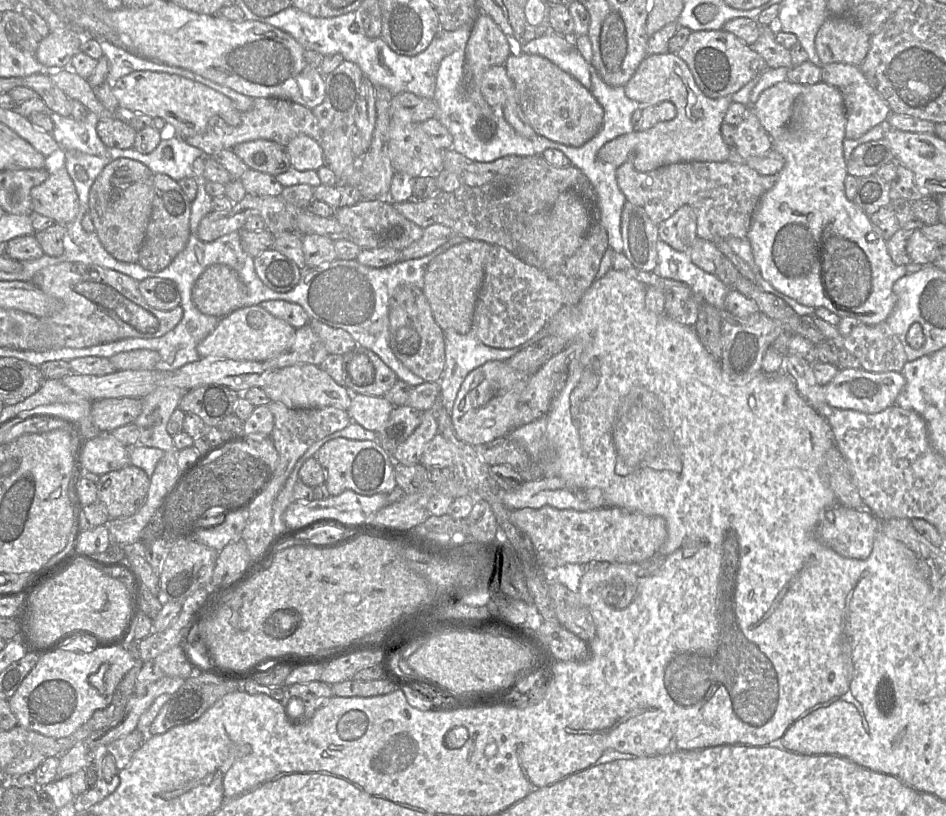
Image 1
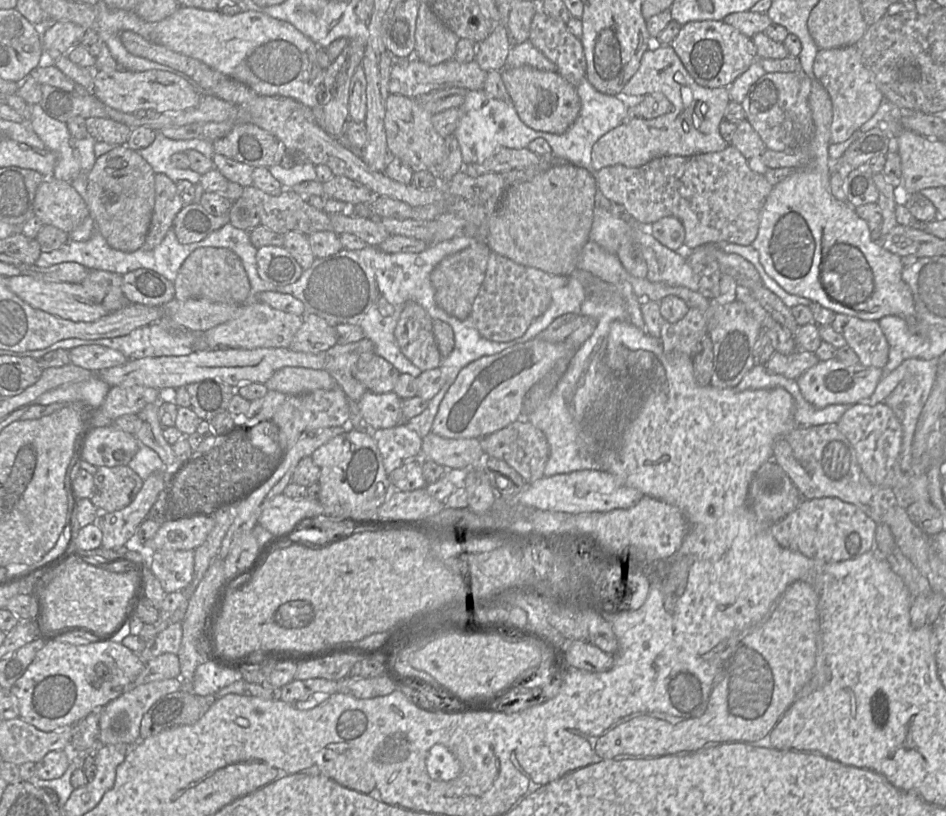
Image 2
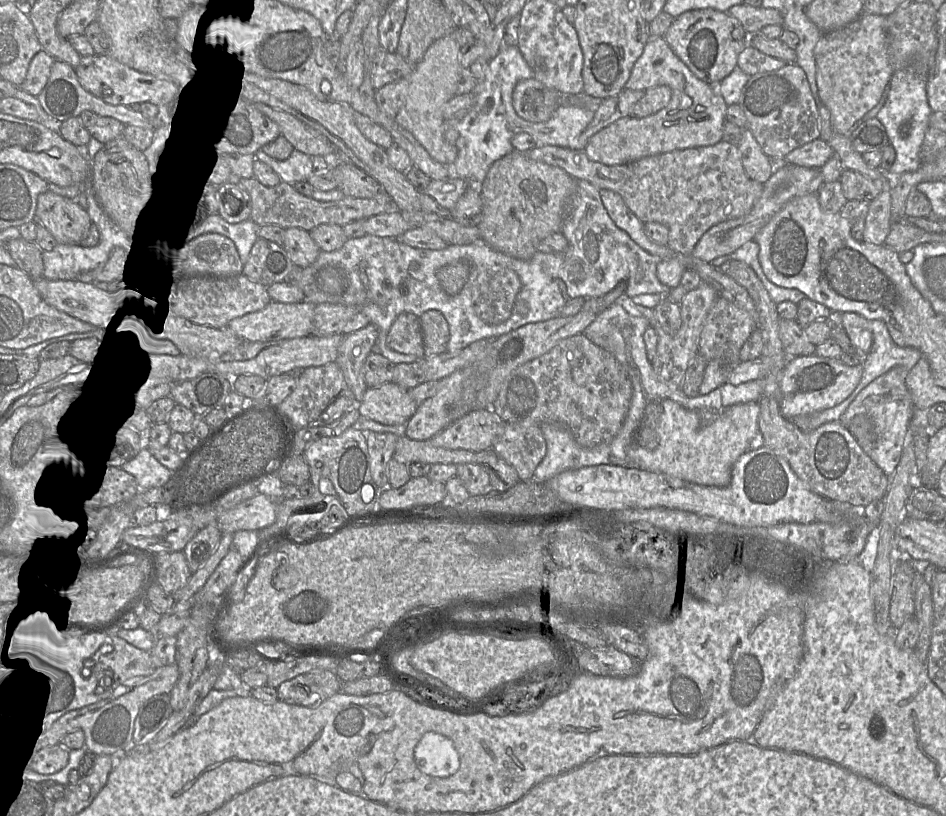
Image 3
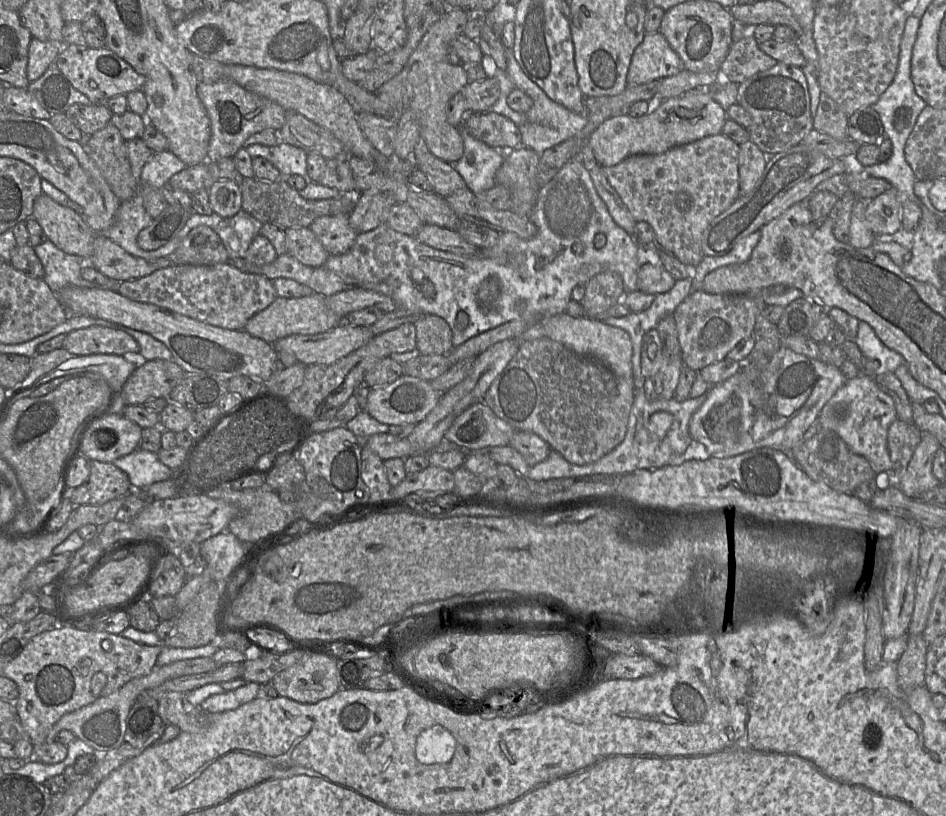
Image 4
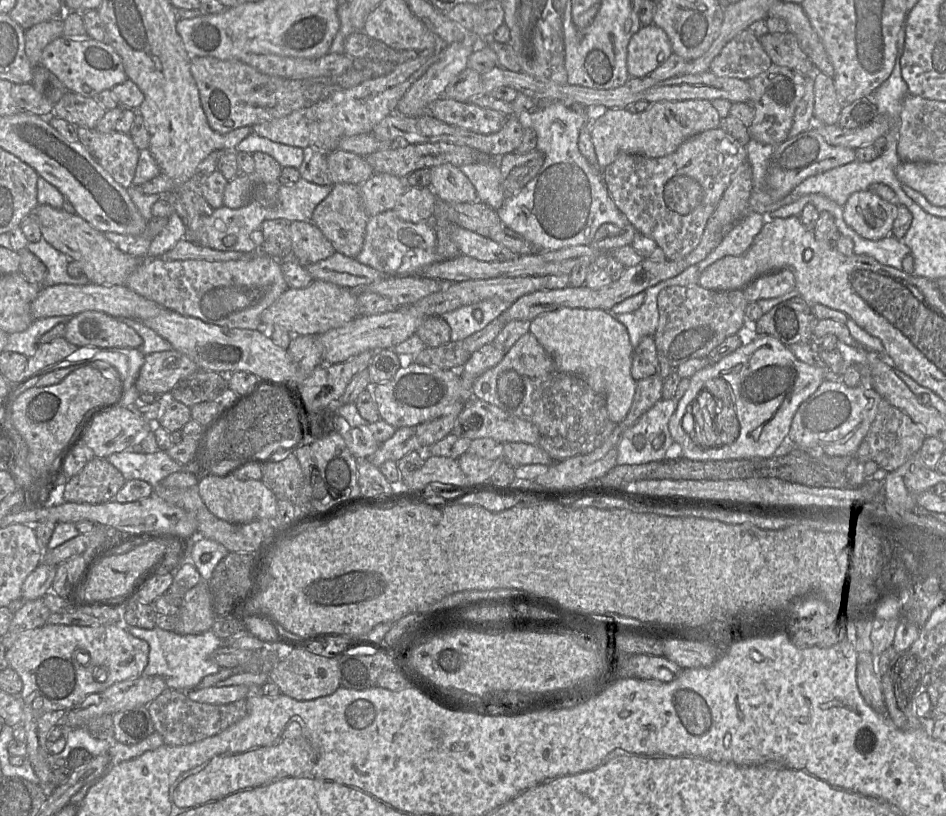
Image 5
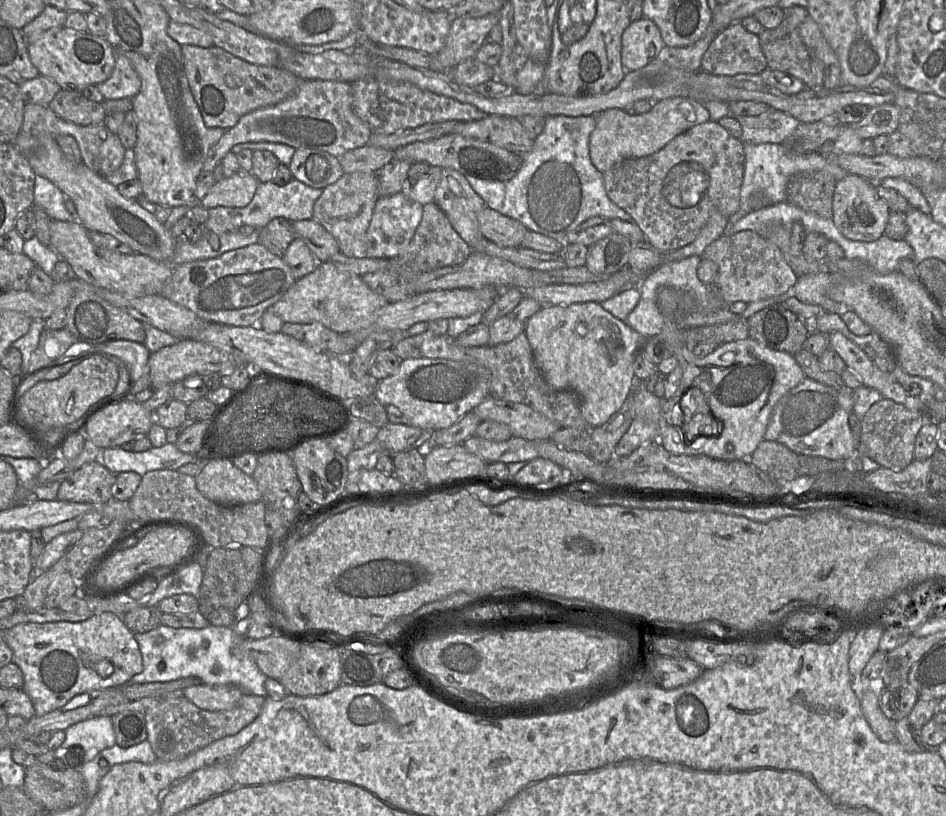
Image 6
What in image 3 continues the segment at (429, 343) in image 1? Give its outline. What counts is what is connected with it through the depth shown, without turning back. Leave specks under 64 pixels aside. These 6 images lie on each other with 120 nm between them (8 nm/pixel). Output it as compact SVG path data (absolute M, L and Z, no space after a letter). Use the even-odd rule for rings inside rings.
M413 313L400 314L387 334L386 344L396 352L423 359L424 343L420 318Z

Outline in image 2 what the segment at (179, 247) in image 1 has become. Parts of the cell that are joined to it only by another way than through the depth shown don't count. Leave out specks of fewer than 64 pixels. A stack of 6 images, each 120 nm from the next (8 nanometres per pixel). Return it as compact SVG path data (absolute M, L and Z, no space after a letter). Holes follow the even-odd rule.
M155 174L155 204L149 230L142 246L144 250L152 250L158 246L168 231L184 203L177 191L176 183L165 174Z

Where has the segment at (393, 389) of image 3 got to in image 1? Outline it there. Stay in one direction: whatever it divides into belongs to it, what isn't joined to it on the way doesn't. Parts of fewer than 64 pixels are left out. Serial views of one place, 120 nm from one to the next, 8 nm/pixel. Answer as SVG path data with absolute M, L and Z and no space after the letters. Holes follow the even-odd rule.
M351 394L351 405L347 412L352 422L377 432L388 421L393 408L394 405L384 396Z

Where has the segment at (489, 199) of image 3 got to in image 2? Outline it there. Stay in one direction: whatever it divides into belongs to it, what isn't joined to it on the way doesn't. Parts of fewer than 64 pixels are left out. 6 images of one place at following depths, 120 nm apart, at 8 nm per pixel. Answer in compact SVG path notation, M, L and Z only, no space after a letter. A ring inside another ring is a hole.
M558 163L531 181L509 187L489 219L485 242L491 251L513 262L545 271L551 275L570 275L576 268L585 244L590 240L597 183L593 174L570 163Z

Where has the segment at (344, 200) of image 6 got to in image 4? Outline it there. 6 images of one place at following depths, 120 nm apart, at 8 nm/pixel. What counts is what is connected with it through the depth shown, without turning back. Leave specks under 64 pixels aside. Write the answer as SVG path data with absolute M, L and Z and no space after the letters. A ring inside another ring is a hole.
M349 214L318 217L309 228L330 255L346 253L358 234L349 224Z

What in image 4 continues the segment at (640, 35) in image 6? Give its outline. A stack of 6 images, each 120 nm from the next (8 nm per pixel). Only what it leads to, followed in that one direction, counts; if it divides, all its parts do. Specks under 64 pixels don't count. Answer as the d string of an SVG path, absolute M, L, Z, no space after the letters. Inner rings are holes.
M660 32L646 33L633 52L627 86L662 80L684 69L683 61Z

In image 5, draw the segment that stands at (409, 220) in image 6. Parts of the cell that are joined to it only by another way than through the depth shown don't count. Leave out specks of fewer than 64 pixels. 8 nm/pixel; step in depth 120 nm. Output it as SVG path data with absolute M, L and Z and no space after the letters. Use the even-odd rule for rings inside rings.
M391 209L369 217L364 243L355 259L386 277L418 275L425 266L443 260L437 254L436 242L431 221L406 222Z

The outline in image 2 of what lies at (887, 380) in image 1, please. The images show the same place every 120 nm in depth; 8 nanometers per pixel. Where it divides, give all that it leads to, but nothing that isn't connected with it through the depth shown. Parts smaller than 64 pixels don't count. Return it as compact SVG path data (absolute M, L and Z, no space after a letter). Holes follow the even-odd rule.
M830 359L819 361L796 380L804 399L816 407L824 408L835 404L855 405L868 399L883 377L881 368L864 366L860 363L847 365L839 359Z

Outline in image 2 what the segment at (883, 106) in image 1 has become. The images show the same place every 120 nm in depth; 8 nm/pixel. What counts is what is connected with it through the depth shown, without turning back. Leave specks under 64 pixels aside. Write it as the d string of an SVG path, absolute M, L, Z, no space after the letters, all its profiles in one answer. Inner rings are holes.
M857 45L819 50L813 69L832 101L831 144L844 142L877 112L884 96L864 66Z

